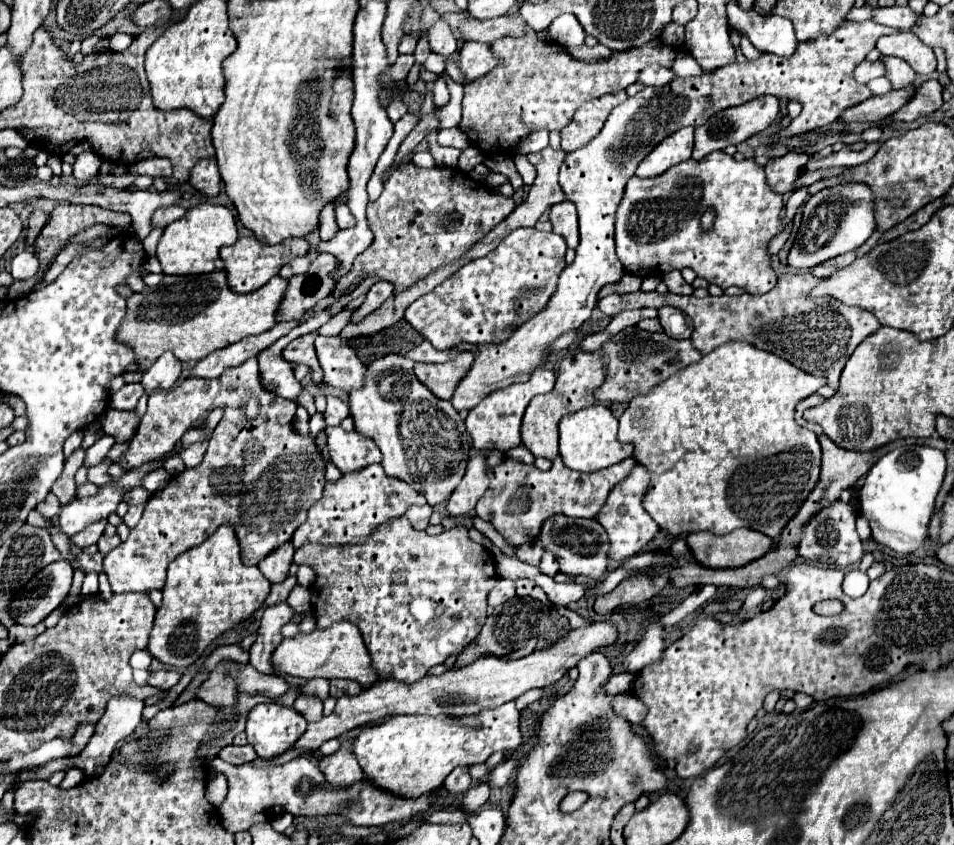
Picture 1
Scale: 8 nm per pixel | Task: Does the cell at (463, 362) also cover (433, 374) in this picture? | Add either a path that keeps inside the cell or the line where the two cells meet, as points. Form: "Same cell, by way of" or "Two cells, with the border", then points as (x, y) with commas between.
Same cell, by way of (446, 376)

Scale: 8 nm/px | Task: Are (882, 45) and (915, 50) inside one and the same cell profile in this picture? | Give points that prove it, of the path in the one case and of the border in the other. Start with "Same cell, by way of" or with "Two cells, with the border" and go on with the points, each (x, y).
Same cell, by way of (899, 50)

